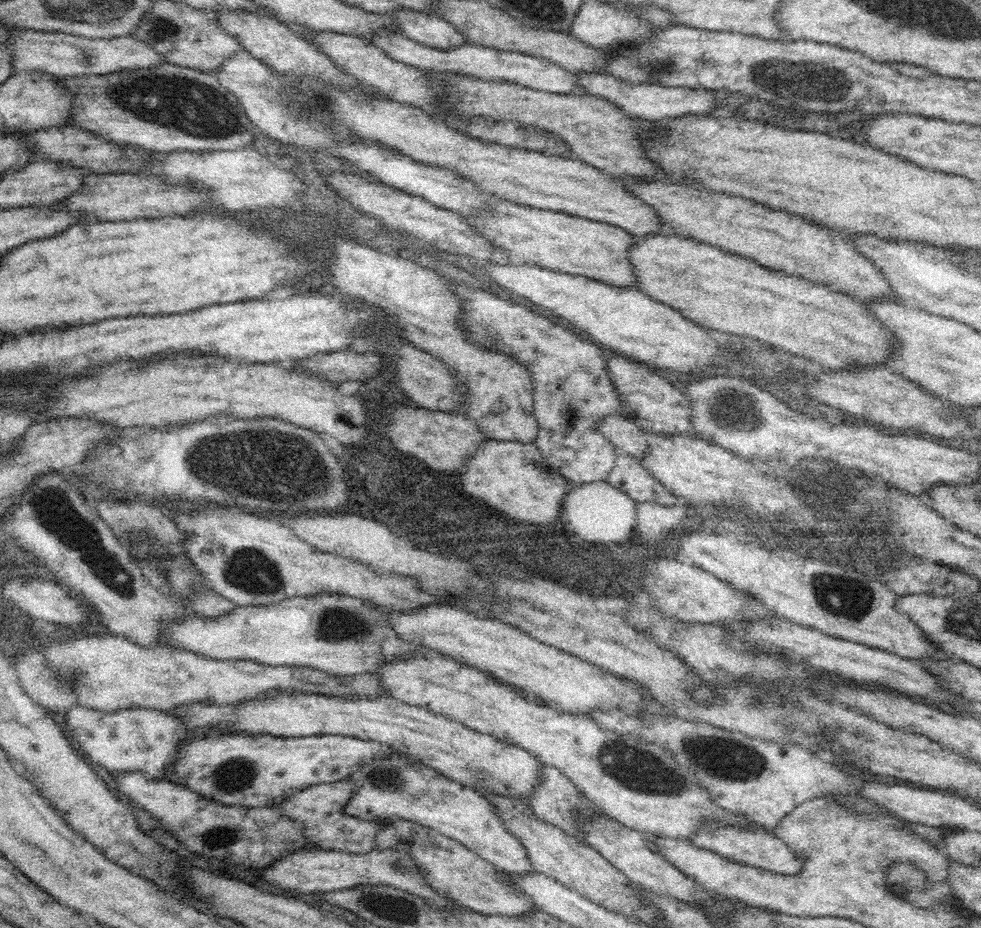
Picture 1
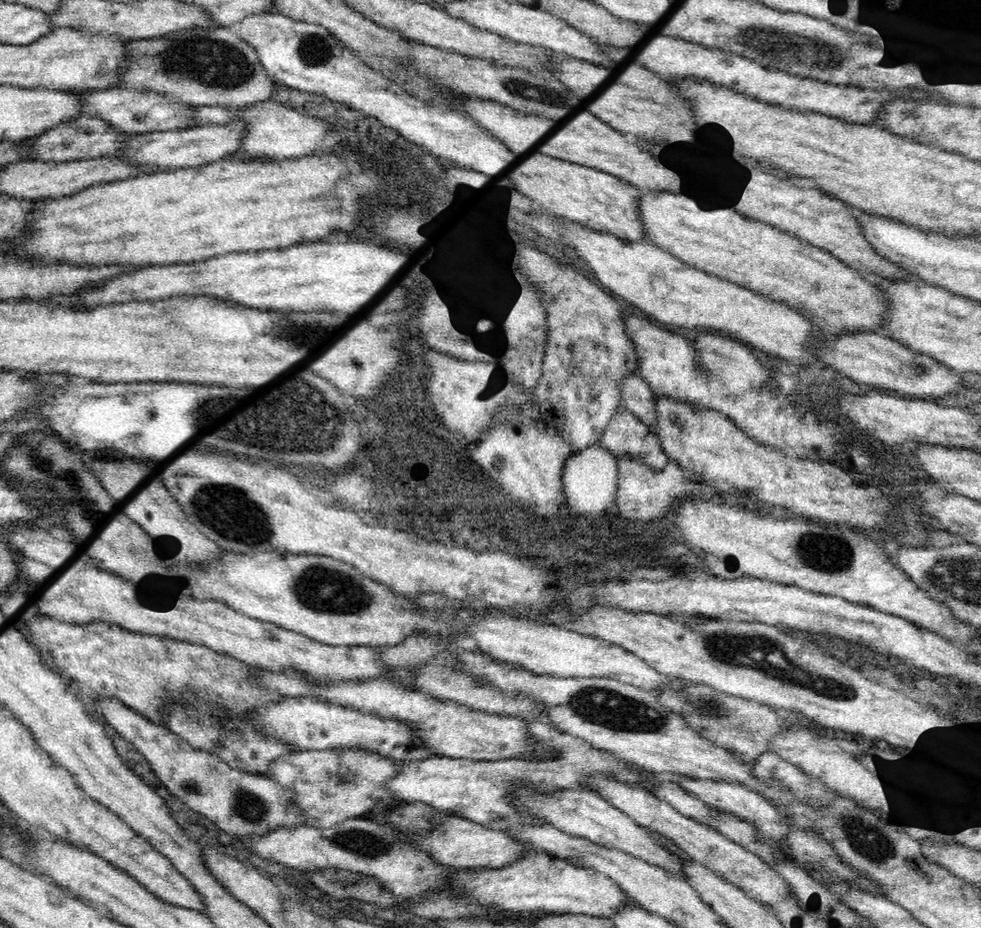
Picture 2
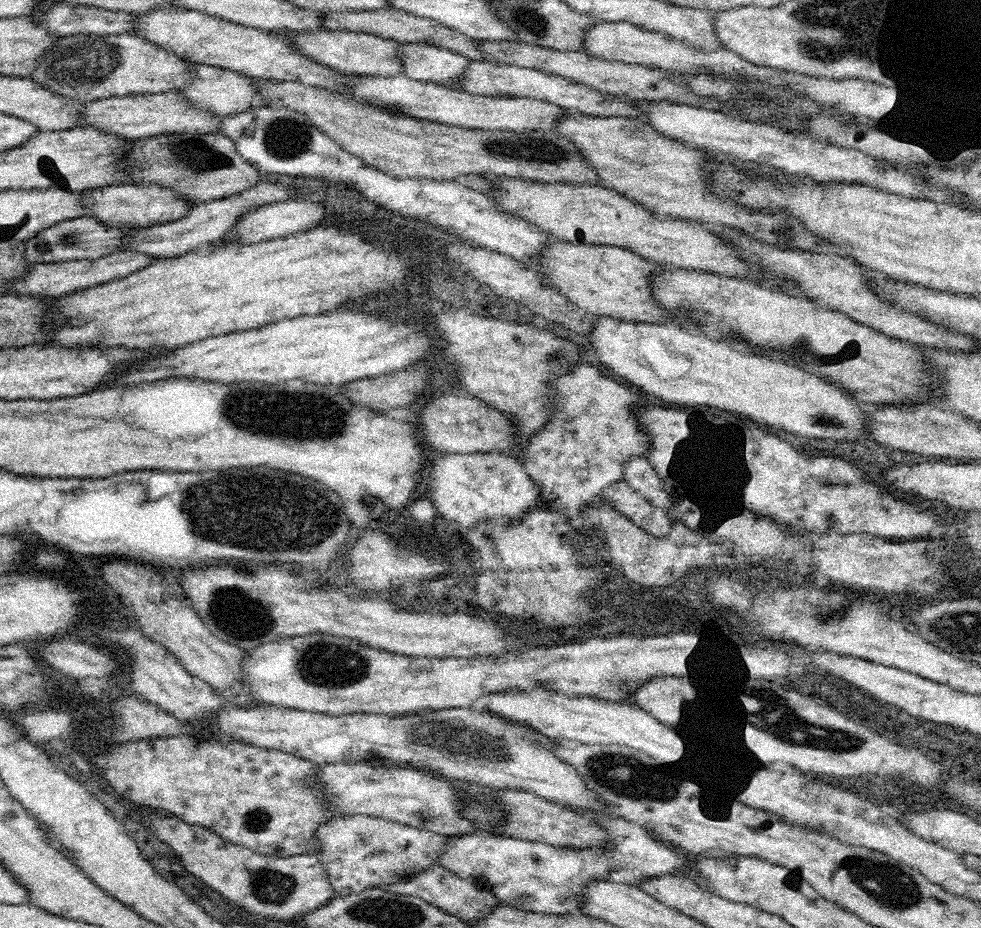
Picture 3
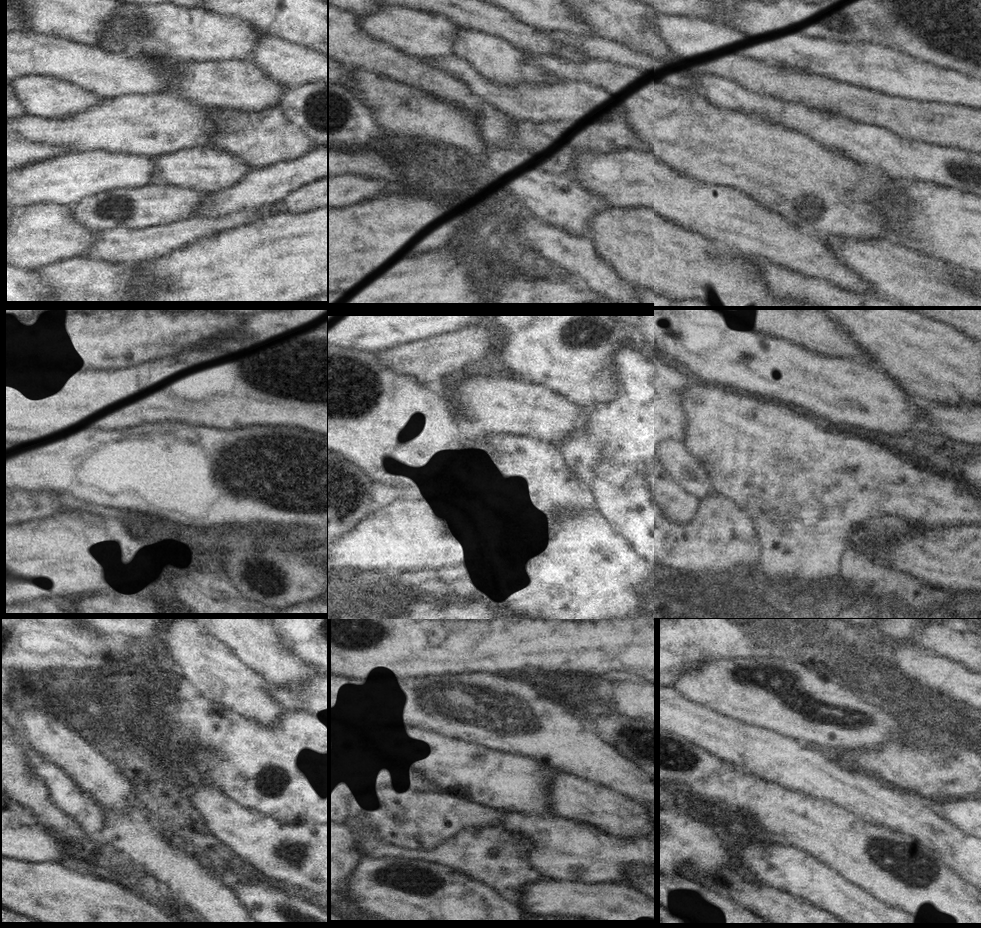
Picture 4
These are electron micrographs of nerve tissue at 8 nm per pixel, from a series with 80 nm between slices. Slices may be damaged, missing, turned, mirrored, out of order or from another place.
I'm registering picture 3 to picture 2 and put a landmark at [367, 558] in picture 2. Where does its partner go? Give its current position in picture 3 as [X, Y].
[356, 626]

